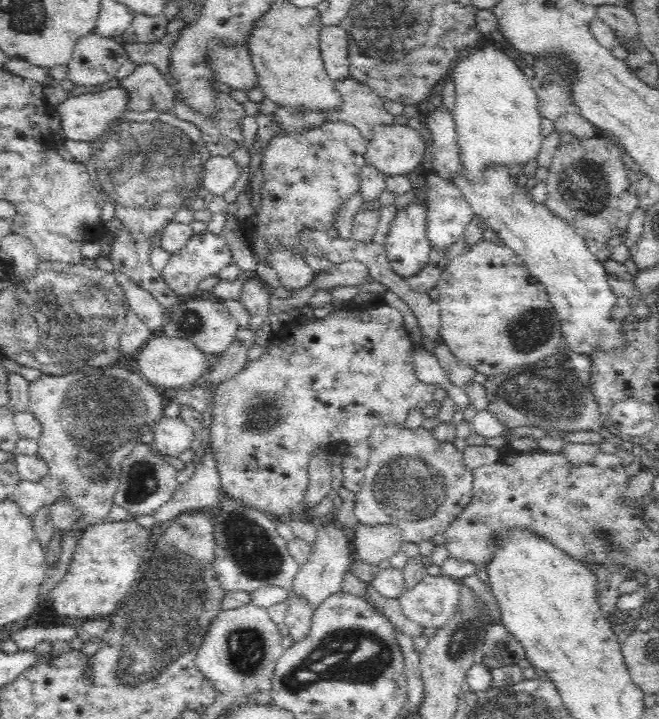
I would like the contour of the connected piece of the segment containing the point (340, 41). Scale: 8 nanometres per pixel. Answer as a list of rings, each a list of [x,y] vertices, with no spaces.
[[[324,25],[319,35],[319,45],[326,74],[334,81],[348,77],[347,31],[341,25]]]

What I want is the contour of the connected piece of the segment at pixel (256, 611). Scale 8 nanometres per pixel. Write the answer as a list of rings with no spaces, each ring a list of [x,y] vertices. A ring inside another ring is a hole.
[[[248,603],[235,609],[225,609],[211,622],[199,651],[198,663],[204,674],[218,687],[219,692],[231,690],[232,694],[251,694],[255,691],[270,691],[274,666],[283,653],[284,633],[281,626],[268,615],[267,608]]]

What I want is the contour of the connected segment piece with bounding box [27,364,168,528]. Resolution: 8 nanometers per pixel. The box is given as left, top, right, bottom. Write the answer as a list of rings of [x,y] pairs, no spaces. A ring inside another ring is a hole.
[[[116,364],[84,367],[64,375],[43,373],[30,382],[27,407],[41,423],[37,453],[48,461],[49,475],[61,478],[70,488],[66,500],[74,501],[83,514],[79,523],[81,528],[106,520],[120,482],[122,460],[142,443],[142,436],[152,432],[154,424],[165,416],[167,402],[163,392],[147,383],[137,371],[128,371]]]

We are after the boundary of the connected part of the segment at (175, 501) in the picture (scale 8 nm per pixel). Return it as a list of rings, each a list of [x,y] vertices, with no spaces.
[[[208,450],[203,463],[193,472],[189,481],[182,483],[173,498],[150,516],[156,520],[156,524],[160,524],[183,513],[214,510],[220,504],[221,494],[221,478],[216,461],[212,460]]]

